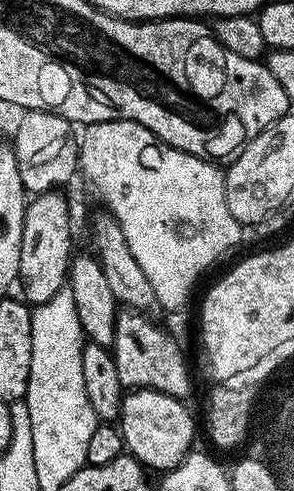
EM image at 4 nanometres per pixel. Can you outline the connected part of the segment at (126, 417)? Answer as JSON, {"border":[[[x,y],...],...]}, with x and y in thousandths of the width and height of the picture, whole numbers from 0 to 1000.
{"border":[[[517,792],[442,794],[415,811],[415,845],[408,870],[415,890],[429,902],[425,919],[456,929],[500,957],[527,953],[537,965],[561,965],[599,951],[629,929],[646,927],[660,904],[660,847],[629,831],[616,813],[578,809],[571,802],[537,800]]]}

